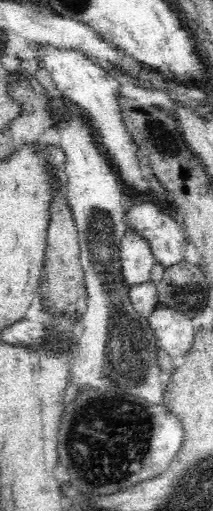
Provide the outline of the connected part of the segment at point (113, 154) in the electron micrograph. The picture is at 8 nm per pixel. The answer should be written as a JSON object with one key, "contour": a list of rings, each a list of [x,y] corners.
{"contour":[[[36,43],[37,60],[42,71],[47,71],[56,87],[63,92],[69,101],[74,102],[86,110],[88,119],[96,132],[100,133],[102,145],[111,165],[120,169],[120,176],[124,183],[129,184],[137,192],[150,192],[149,182],[140,171],[138,159],[135,156],[136,143],[132,144],[129,131],[122,121],[116,101],[119,83],[108,70],[97,64],[80,46],[61,46],[52,43]]]}

